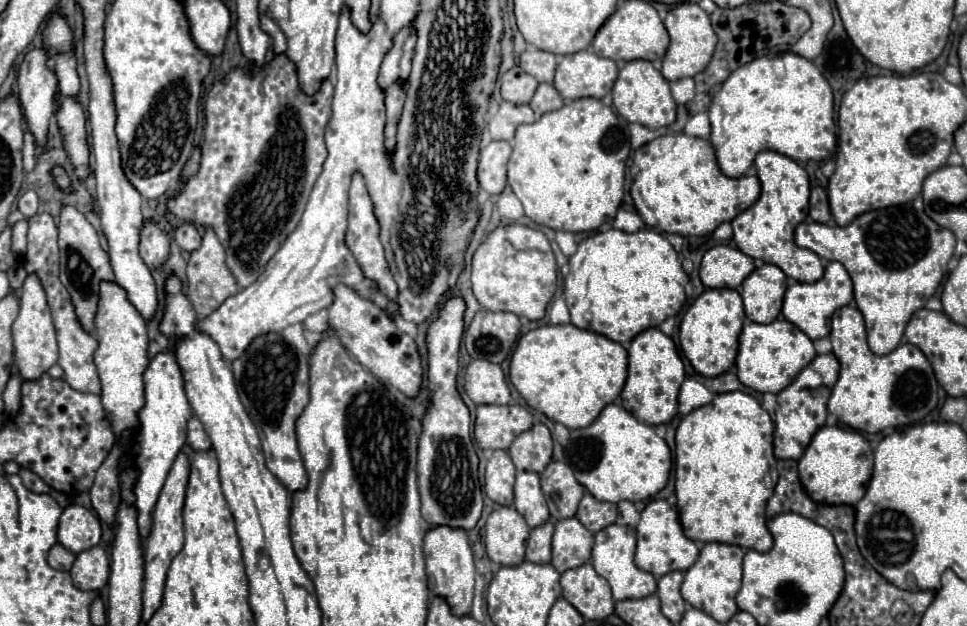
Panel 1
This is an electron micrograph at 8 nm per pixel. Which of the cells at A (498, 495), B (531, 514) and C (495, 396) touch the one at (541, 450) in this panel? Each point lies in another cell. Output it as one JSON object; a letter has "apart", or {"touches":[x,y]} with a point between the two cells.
{"A":{"touches":[511,460]},"B":{"touches":[528,470]},"C":"apart"}

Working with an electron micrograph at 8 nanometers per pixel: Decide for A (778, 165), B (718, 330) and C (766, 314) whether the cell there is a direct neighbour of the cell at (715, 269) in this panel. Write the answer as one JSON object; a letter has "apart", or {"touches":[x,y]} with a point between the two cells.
{"A":{"touches":[743,252]},"B":{"touches":[723,287]},"C":{"touches":[747,276]}}

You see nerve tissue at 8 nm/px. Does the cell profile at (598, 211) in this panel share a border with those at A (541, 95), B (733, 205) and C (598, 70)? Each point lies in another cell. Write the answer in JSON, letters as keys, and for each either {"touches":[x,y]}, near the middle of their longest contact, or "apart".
{"A":{"touches":[550,112]},"B":{"touches":[629,161]},"C":{"touches":[587,96]}}

